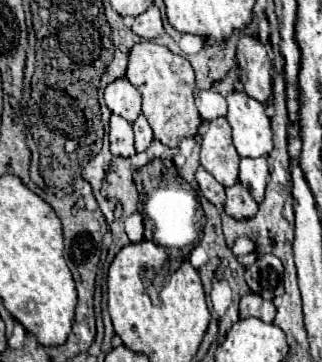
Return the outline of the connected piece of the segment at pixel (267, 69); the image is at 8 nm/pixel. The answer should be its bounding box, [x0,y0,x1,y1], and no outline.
[237,38,271,104]

